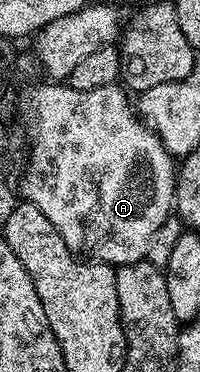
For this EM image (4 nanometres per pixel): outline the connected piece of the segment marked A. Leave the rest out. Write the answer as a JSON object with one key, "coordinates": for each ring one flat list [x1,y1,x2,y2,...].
{"coordinates":[[68,83,45,84,49,85,35,86,21,101,21,113,25,116,25,125,29,128,29,139,34,145,29,153,29,166,26,167,25,174,21,177,20,196,28,204,39,207,39,211,43,211,47,219,51,219,51,227,59,231,63,243,67,243,67,247,78,258,114,267,133,265,137,261,145,260,145,252,151,243,151,235,155,235,155,231,163,227,163,219,167,219,175,209,177,179,174,158,165,149,165,144,158,139,156,133,141,120,131,97,129,101,128,95,130,94,120,84,95,87,95,91,75,91]]}

